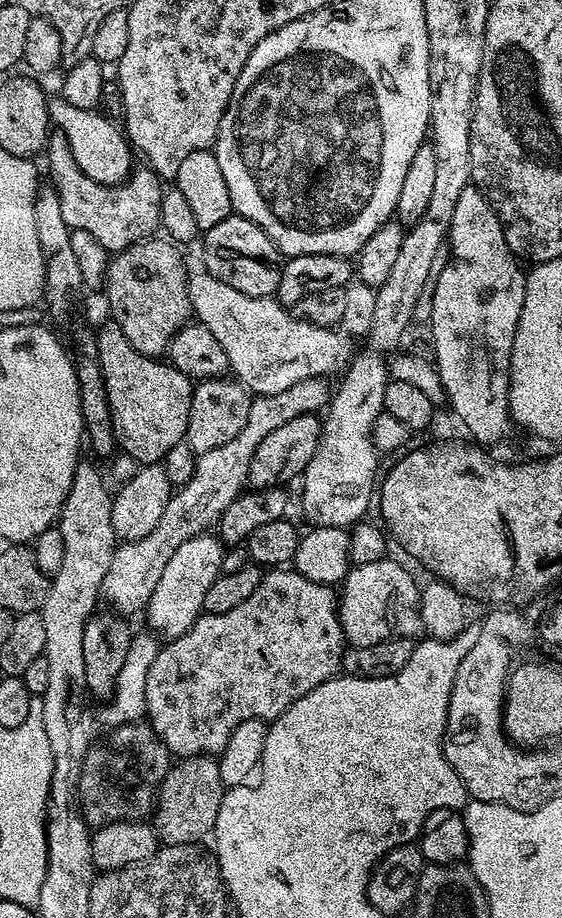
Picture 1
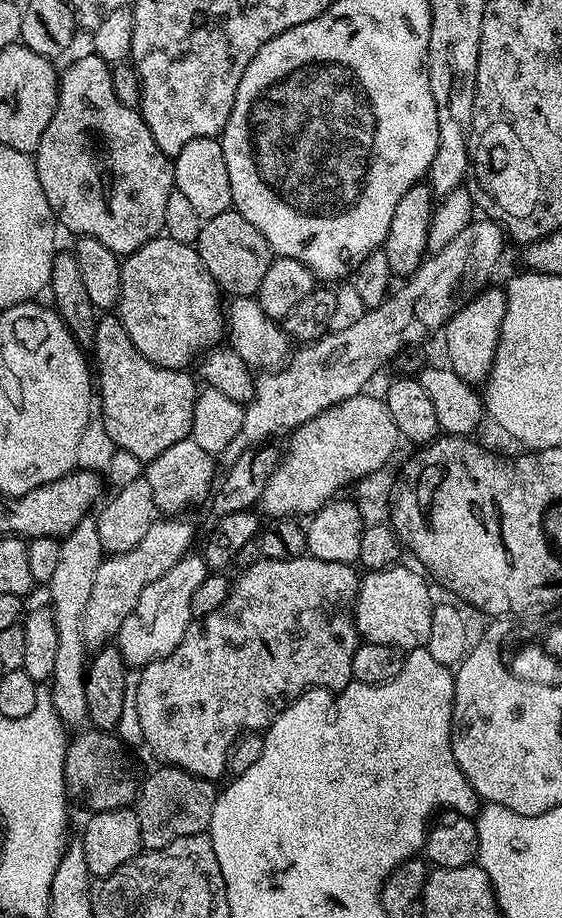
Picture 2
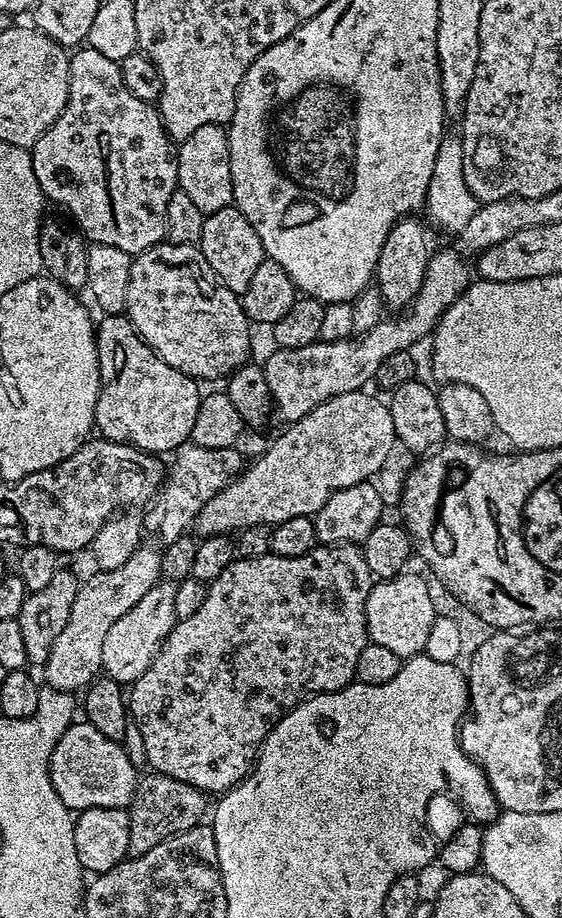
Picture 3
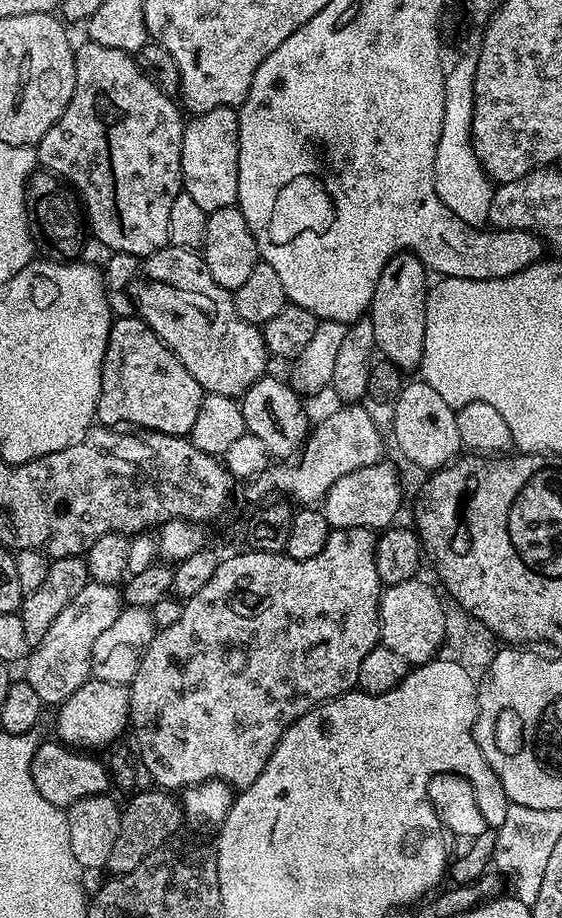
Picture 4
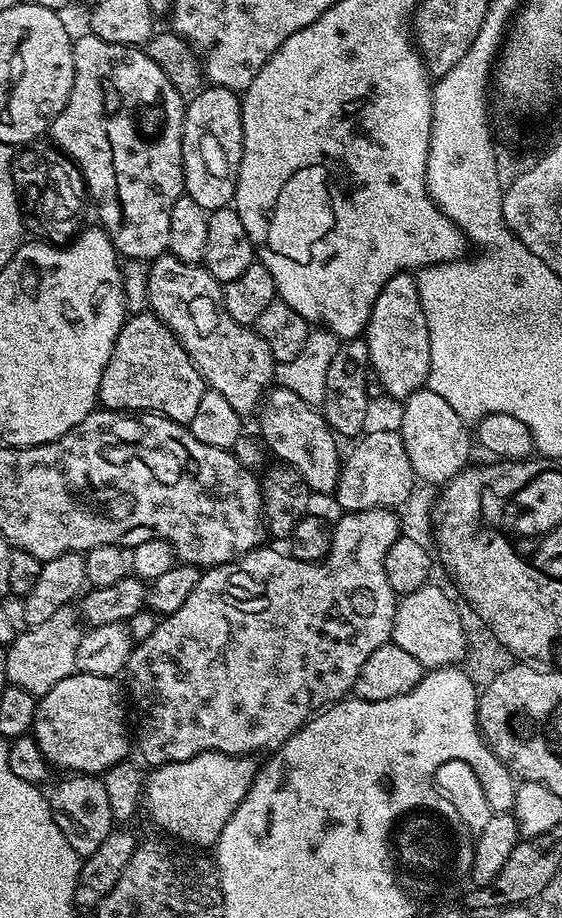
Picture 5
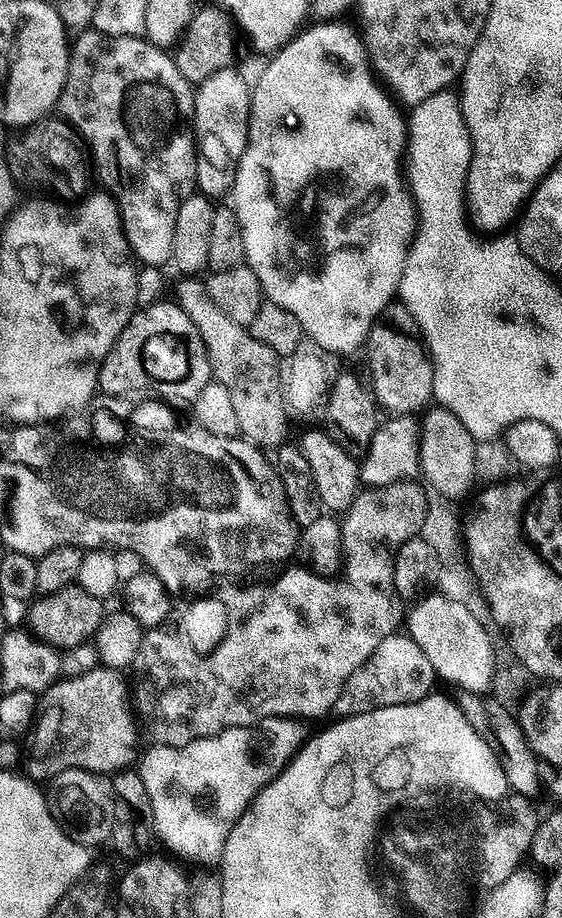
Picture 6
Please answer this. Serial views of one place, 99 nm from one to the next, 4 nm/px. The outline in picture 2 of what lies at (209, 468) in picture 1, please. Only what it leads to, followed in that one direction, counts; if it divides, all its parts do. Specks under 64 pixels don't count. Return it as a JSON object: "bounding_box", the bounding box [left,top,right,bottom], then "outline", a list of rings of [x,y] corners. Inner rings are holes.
{"bounding_box":[84,218,506,649],"outline":[[[491,218],[473,219],[465,223],[436,253],[425,258],[418,266],[418,270],[407,277],[405,288],[397,287],[394,294],[383,300],[376,308],[369,308],[365,311],[354,326],[347,330],[329,332],[327,336],[312,341],[296,349],[291,353],[286,366],[281,366],[275,370],[264,370],[255,377],[256,389],[252,399],[248,401],[244,417],[242,418],[242,430],[234,442],[230,442],[228,452],[239,454],[248,449],[253,449],[271,441],[271,436],[283,437],[296,431],[298,426],[310,422],[319,412],[324,412],[330,406],[342,402],[351,396],[361,395],[364,388],[372,380],[372,375],[387,362],[388,356],[396,356],[407,344],[420,344],[427,336],[432,336],[441,331],[448,319],[452,317],[454,309],[457,307],[456,291],[460,288],[464,276],[471,272],[488,272],[500,260],[500,251],[506,245],[506,233],[495,220]],[[157,518],[146,530],[146,538],[134,550],[126,550],[117,556],[109,555],[94,574],[94,590],[90,590],[90,602],[86,602],[84,615],[84,642],[89,649],[103,648],[119,632],[122,622],[138,606],[142,590],[150,582],[158,582],[170,566],[174,566],[189,551],[192,544],[192,524],[184,518]]]}

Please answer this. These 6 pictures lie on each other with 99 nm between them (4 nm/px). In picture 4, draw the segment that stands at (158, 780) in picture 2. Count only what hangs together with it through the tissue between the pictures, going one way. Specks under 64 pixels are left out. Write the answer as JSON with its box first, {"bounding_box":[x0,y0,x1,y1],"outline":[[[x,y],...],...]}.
{"bounding_box":[106,786,186,874],"outline":[[[152,786],[149,792],[137,791],[135,794],[127,797],[128,805],[123,805],[120,814],[120,825],[118,826],[118,839],[114,841],[114,850],[110,850],[110,858],[106,865],[107,871],[112,874],[129,872],[134,870],[134,866],[138,866],[138,862],[142,862],[142,858],[146,858],[146,854],[153,852],[159,844],[165,843],[180,828],[180,823],[185,823],[186,817],[179,799],[176,800],[171,791],[165,790],[159,786]]]}

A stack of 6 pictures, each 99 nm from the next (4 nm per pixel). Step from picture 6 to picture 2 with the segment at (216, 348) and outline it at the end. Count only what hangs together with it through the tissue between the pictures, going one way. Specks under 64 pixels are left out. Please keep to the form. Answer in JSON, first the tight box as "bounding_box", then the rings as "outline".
{"bounding_box":[118,234,225,370],"outline":[[[161,234],[123,257],[118,319],[126,334],[130,334],[130,342],[134,342],[137,350],[150,358],[150,362],[163,368],[184,370],[189,367],[187,364],[192,359],[195,361],[209,348],[217,347],[225,339],[225,313],[222,311],[222,304],[220,308],[220,296],[222,297],[221,289],[210,270],[206,270],[206,262],[202,262],[195,247],[174,242],[166,234]]]}

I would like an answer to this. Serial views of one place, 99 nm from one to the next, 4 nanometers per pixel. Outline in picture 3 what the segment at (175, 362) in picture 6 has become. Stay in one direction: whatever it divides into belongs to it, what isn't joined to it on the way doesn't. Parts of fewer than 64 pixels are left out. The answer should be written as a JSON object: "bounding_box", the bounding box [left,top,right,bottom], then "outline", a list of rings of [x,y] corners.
{"bounding_box":[95,315,202,454],"outline":[[[105,315],[95,325],[96,353],[100,367],[100,393],[96,403],[95,431],[105,440],[116,444],[133,444],[144,452],[172,454],[189,443],[194,430],[194,418],[198,418],[198,406],[202,395],[201,385],[182,370],[174,370],[155,350],[143,340],[128,321],[127,315]]]}

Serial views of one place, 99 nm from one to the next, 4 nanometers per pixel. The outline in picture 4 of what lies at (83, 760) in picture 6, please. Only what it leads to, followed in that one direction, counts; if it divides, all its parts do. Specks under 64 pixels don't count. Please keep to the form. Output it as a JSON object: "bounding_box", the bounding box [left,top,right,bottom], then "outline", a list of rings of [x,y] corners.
{"bounding_box":[57,678,131,750],"outline":[[[90,678],[57,707],[57,737],[67,745],[88,750],[109,747],[123,735],[121,733],[129,725],[130,700],[131,689],[127,685]]]}

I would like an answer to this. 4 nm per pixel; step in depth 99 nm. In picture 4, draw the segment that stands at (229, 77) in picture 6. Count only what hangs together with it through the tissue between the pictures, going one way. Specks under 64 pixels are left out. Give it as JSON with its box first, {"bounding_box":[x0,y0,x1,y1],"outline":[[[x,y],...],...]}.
{"bounding_box":[180,108,240,213],"outline":[[[215,108],[214,110],[206,110],[205,112],[193,115],[184,125],[184,137],[182,138],[182,154],[180,155],[180,179],[182,181],[183,191],[190,194],[190,198],[194,198],[194,202],[198,202],[198,206],[202,206],[204,212],[210,213],[214,210],[222,210],[223,208],[231,208],[236,204],[236,195],[238,194],[238,150],[240,149],[240,117],[236,108]]]}

